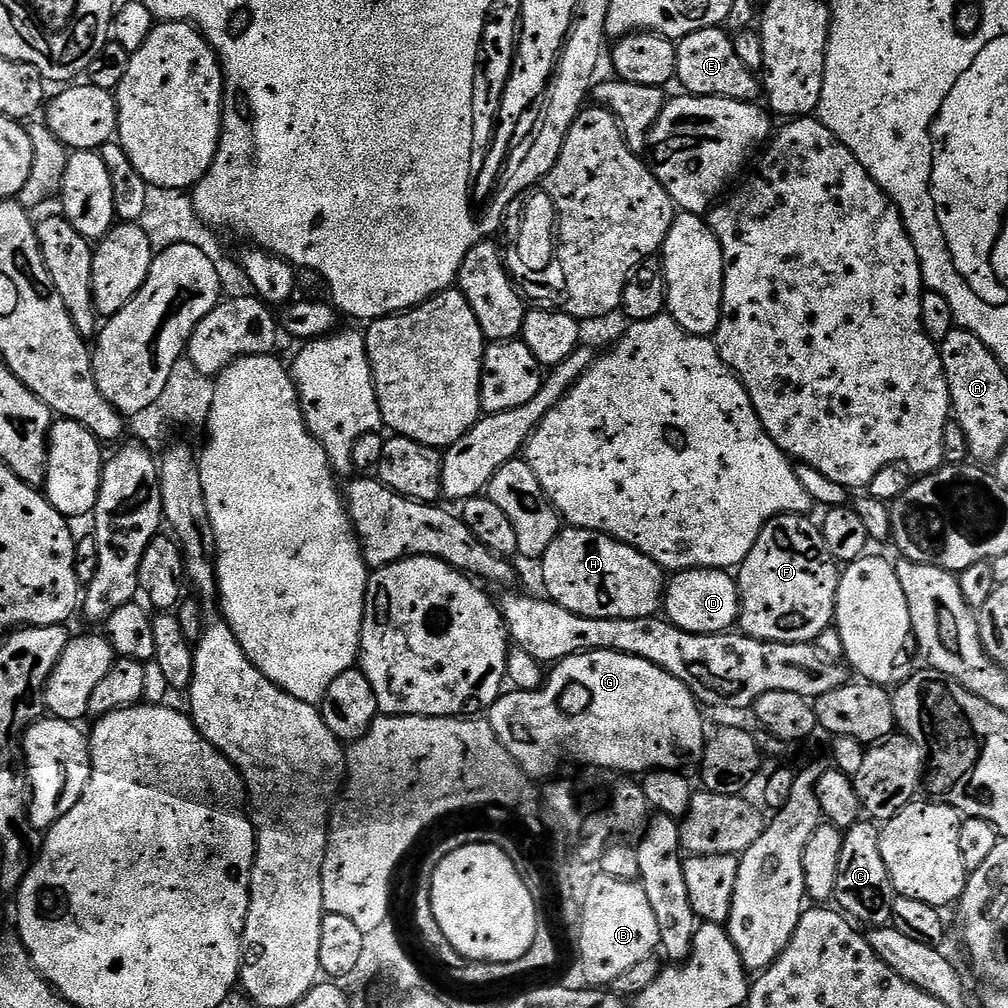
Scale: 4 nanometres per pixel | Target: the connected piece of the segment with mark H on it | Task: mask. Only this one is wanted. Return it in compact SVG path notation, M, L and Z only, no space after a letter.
M561 527L539 561L547 599L586 618L646 618L661 611L666 572L646 554L605 532Z

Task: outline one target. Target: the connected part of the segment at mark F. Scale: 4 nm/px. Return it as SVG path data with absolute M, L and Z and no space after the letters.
M804 514L775 516L758 534L754 550L750 550L750 554L746 554L746 558L741 562L738 569L738 628L743 635L779 644L811 644L833 623L841 569L830 550L826 550L826 542L820 533L820 524L808 519L812 518Z

